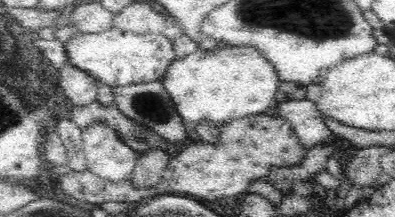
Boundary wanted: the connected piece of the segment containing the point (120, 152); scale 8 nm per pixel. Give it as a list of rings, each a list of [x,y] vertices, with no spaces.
[[[91,124],[82,130],[82,140],[88,170],[114,183],[131,178],[139,153],[125,145],[112,127]]]

